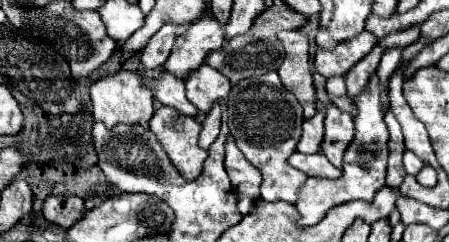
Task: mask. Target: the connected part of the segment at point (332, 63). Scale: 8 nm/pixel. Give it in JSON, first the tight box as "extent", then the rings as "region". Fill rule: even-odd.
{"extent":[314,32,376,78],"region":[[[362,32],[356,38],[338,44],[334,50],[318,48],[314,56],[314,66],[324,78],[344,76],[348,74],[350,66],[354,66],[354,62],[360,62],[366,54],[370,54],[374,42],[376,38],[370,32]]]}

